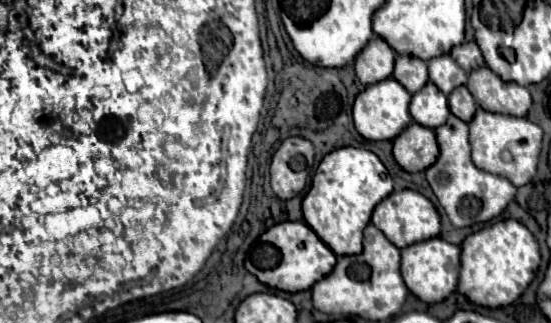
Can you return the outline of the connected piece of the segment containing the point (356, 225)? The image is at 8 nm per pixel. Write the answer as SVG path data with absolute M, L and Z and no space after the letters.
M351 146L339 148L321 160L311 188L303 198L303 218L337 256L359 254L363 230L371 220L373 208L391 192L393 180L373 152Z

